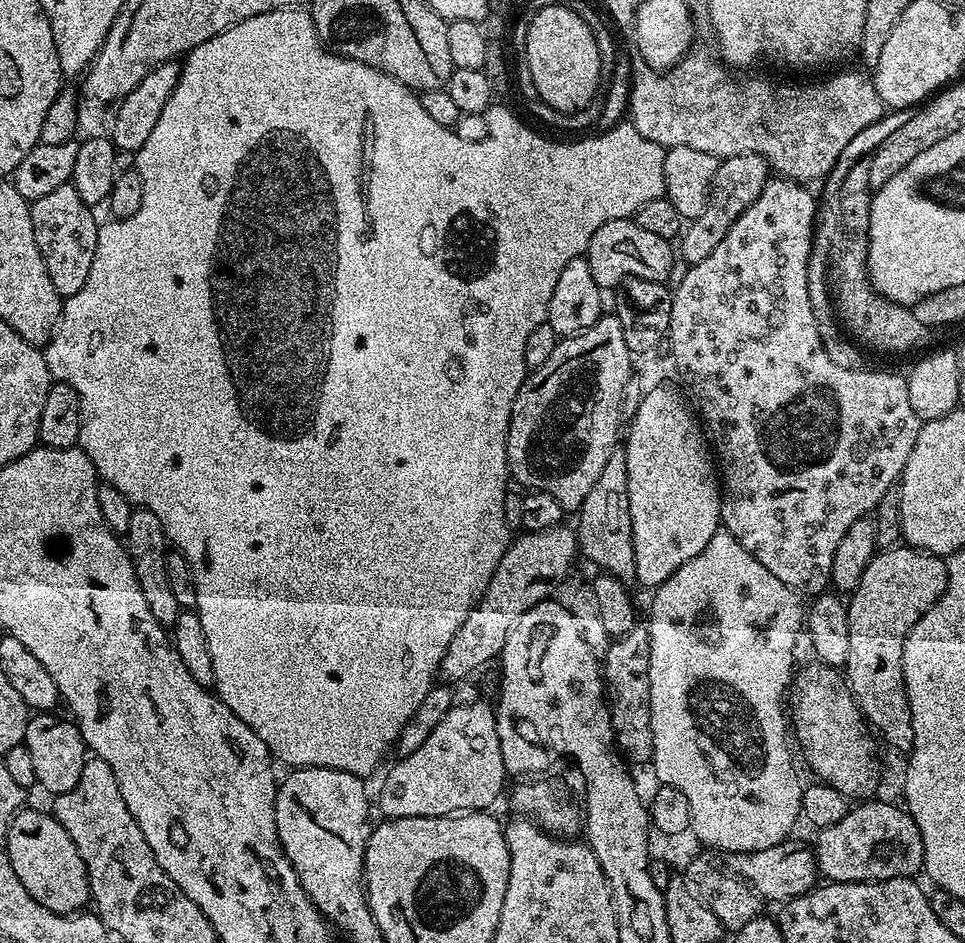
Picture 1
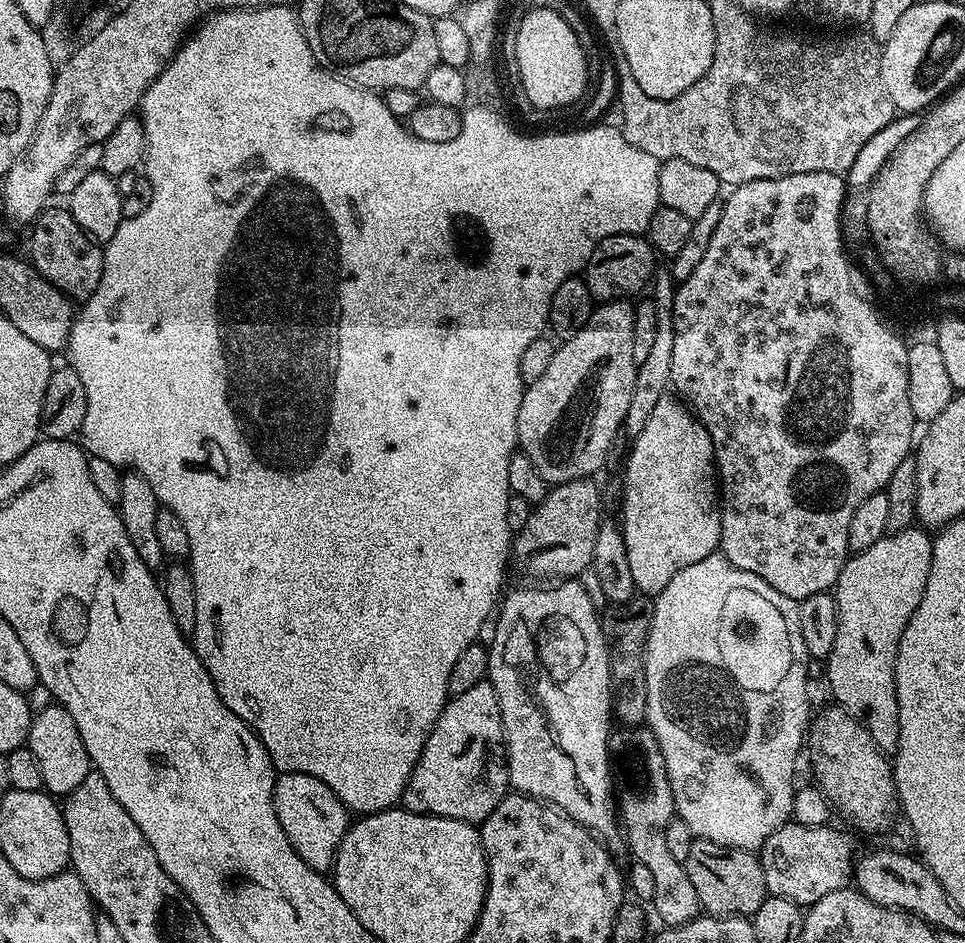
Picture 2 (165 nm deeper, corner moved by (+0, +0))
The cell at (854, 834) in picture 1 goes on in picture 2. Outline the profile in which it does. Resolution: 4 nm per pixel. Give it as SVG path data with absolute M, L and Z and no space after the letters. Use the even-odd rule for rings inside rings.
M789 822L783 824L764 847L759 849L762 874L766 874L766 886L773 896L785 896L795 904L811 906L826 894L849 887L854 880L854 855L852 840L833 826L815 828Z

